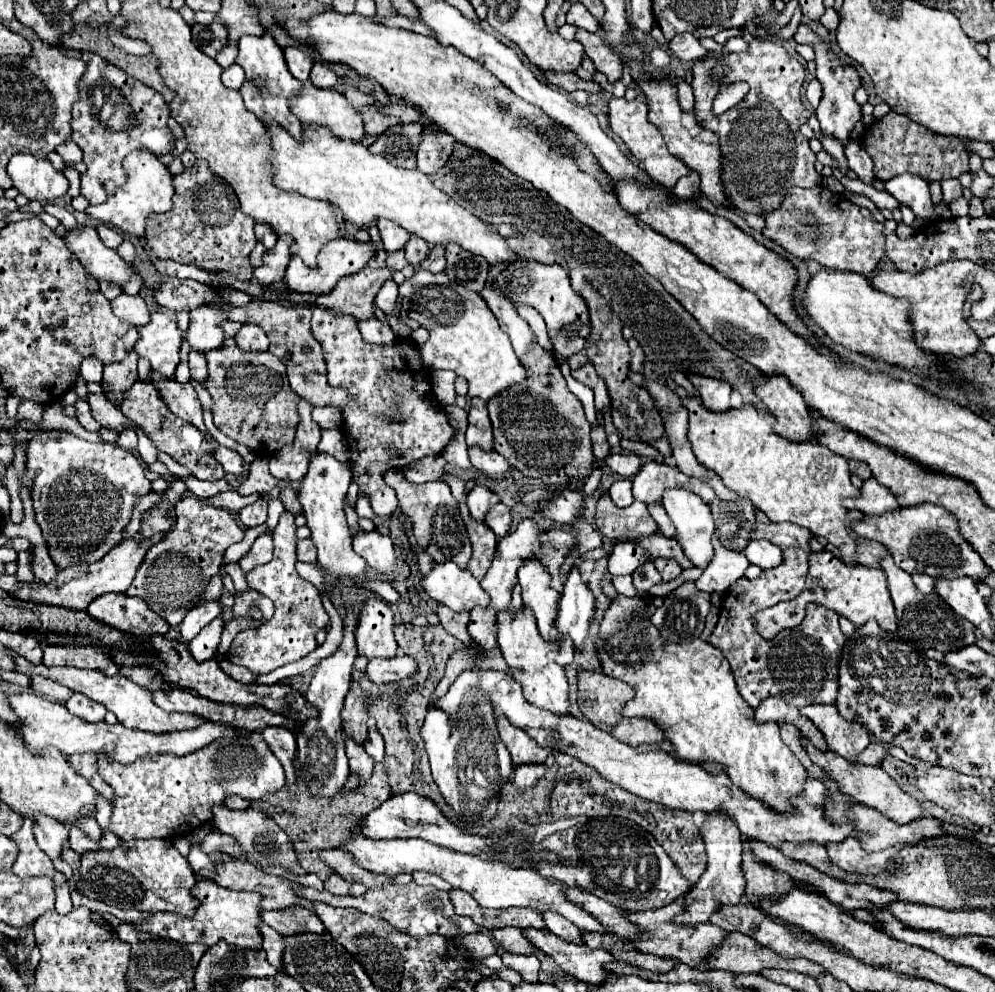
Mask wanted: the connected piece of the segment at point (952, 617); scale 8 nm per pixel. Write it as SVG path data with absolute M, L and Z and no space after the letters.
M884 557L884 561L880 561L880 567L886 571L886 577L888 577L888 589L890 589L890 595L892 595L894 607L896 607L896 617L898 617L898 635L902 641L906 641L908 645L912 645L916 649L932 647L942 653L960 651L960 649L976 643L974 625L970 621L962 619L960 615L956 615L952 611L952 607L940 599L940 595L920 593L916 589L916 585L912 583L912 577L906 571L902 571L892 561L892 557Z

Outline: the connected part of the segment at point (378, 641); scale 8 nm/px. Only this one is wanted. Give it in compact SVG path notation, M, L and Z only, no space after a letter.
M370 599L364 605L358 629L356 629L356 647L358 653L372 657L394 657L396 639L392 633L394 613L382 599Z

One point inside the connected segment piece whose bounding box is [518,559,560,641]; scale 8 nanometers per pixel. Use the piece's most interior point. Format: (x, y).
(538, 596)

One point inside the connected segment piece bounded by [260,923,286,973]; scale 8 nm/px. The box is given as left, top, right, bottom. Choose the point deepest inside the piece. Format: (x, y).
(274, 943)

